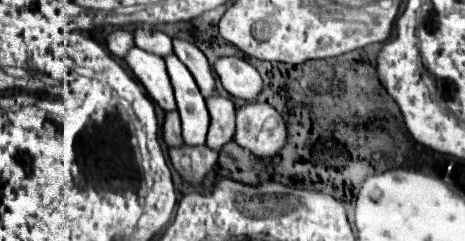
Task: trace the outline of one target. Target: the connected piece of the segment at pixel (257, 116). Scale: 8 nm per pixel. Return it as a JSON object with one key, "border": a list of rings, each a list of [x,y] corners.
{"border":[[[255,100],[237,108],[235,140],[239,146],[251,150],[255,156],[275,156],[285,138],[285,122],[269,102]]]}

